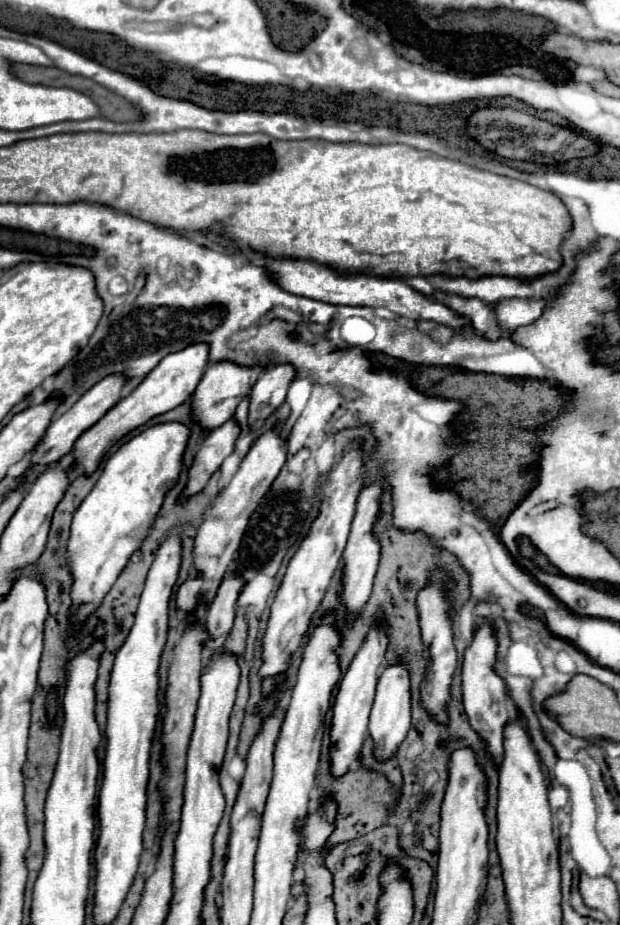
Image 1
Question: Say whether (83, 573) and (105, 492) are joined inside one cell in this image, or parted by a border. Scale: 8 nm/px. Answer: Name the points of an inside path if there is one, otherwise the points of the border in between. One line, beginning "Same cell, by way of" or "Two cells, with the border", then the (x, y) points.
Same cell, by way of (96, 532)

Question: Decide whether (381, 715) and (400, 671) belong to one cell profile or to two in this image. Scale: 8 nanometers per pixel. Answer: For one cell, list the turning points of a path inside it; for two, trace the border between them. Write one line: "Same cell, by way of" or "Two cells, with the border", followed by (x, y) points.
Same cell, by way of (392, 676)

